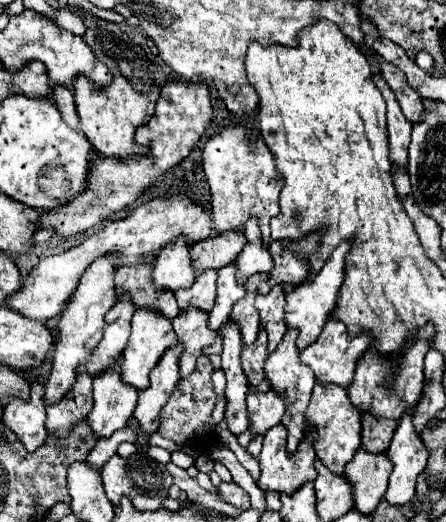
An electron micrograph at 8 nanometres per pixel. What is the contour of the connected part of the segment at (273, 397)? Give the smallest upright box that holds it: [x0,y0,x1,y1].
[247,392,285,436]

